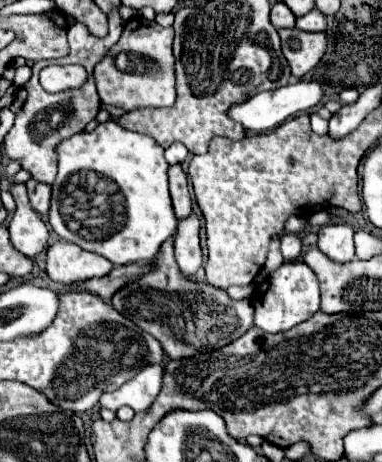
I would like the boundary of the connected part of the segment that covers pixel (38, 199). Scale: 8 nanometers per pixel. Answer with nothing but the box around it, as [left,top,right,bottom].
[25,179,51,215]

